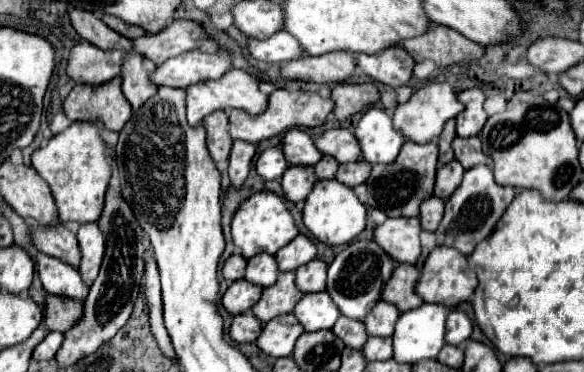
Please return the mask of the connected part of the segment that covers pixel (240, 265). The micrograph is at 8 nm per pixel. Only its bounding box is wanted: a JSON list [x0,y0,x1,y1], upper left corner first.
[223,252,247,280]

